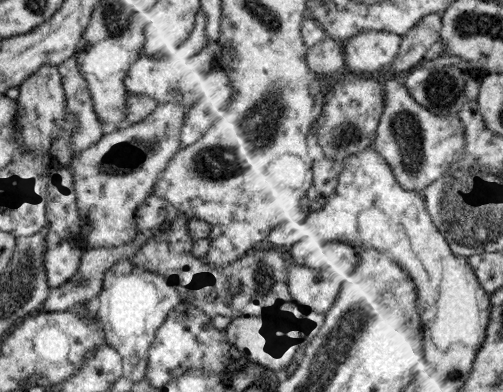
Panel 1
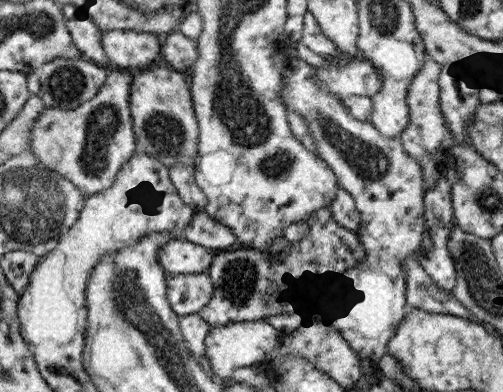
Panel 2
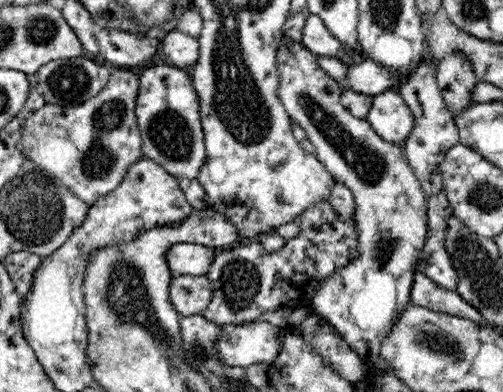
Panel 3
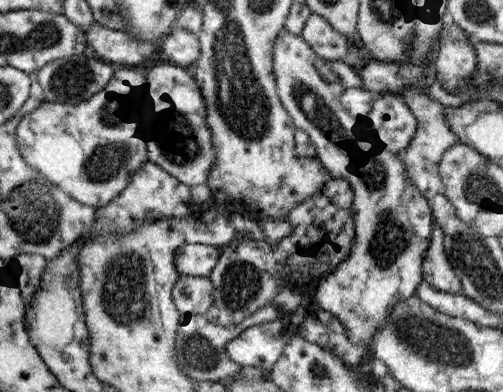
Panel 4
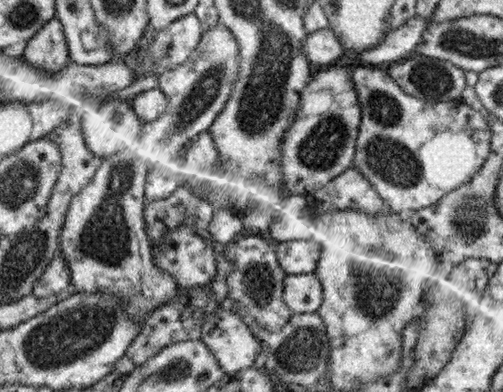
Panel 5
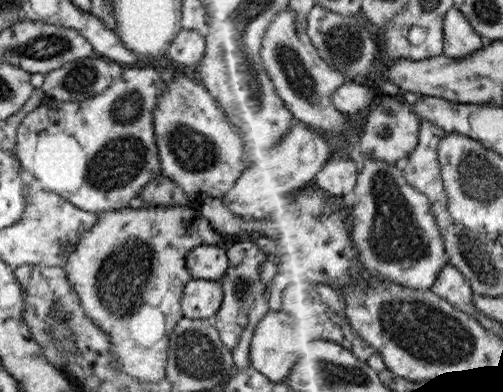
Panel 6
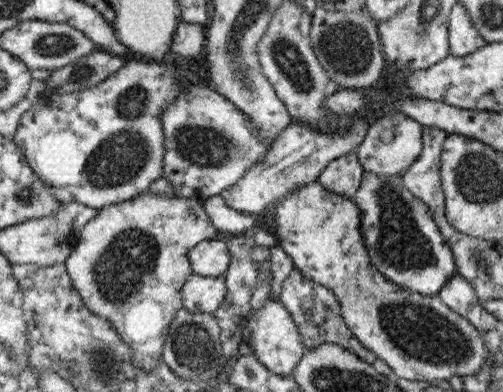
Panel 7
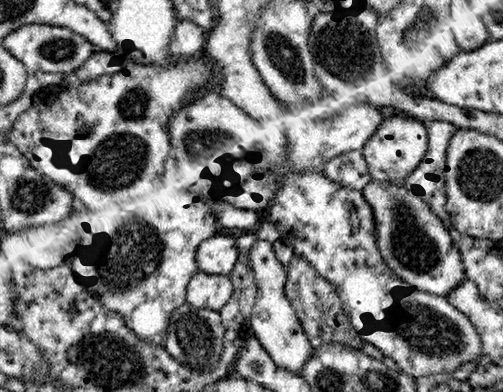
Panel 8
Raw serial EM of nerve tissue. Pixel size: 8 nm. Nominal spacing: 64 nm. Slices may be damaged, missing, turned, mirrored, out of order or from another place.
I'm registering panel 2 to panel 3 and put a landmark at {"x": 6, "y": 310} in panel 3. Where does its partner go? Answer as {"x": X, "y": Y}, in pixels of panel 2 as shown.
{"x": 6, "y": 310}

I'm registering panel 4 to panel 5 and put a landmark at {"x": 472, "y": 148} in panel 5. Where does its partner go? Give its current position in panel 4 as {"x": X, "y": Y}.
{"x": 34, "y": 146}

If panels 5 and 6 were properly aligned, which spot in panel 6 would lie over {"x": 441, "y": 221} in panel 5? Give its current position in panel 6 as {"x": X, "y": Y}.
{"x": 66, "y": 223}

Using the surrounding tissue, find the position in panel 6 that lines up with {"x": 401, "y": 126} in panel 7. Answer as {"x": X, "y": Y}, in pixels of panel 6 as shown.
{"x": 400, "y": 122}

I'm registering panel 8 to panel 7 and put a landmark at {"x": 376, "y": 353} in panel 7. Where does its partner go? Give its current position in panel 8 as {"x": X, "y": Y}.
{"x": 380, "y": 351}

